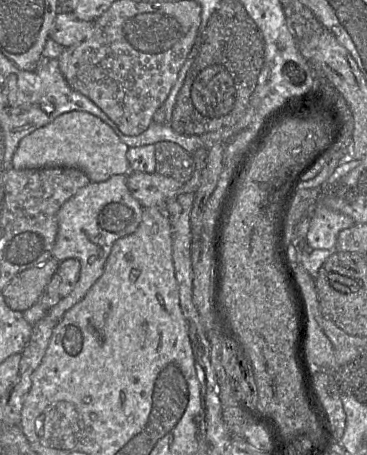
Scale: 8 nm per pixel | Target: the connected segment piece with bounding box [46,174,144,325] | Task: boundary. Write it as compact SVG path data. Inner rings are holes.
M127 175L111 176L104 182L90 182L80 188L57 212L58 233L52 250L52 258L62 262L77 259L80 262L79 279L72 292L47 311L55 325L65 312L79 302L102 275L105 262L114 242L132 234L139 226L144 208L131 195Z

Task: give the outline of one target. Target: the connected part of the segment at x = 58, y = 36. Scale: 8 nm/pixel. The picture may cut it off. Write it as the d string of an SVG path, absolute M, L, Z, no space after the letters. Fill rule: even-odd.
M73 12L56 15L49 37L55 42L68 48L87 39L93 31L93 22L82 21Z

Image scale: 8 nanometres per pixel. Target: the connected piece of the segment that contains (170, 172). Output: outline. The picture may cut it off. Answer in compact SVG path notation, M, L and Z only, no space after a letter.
M161 141L155 146L155 172L171 177L180 183L187 182L194 171L192 154L174 142Z

